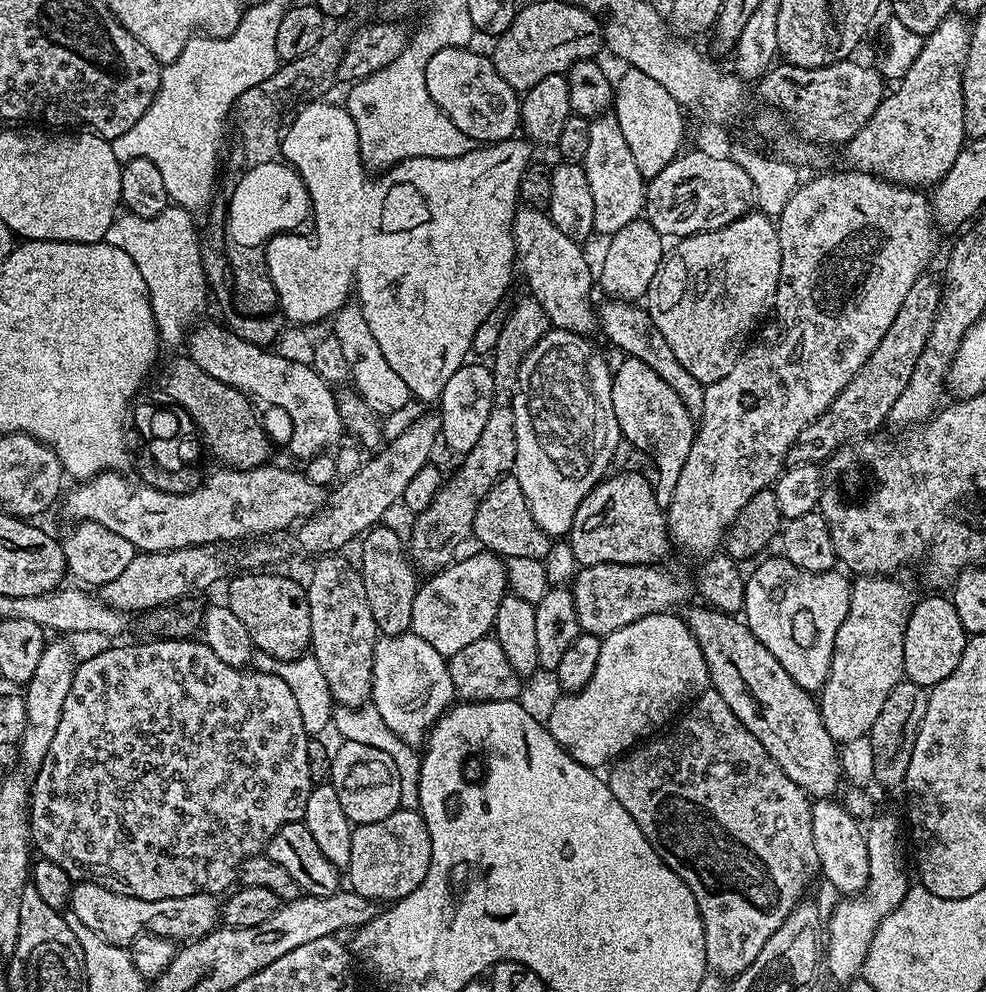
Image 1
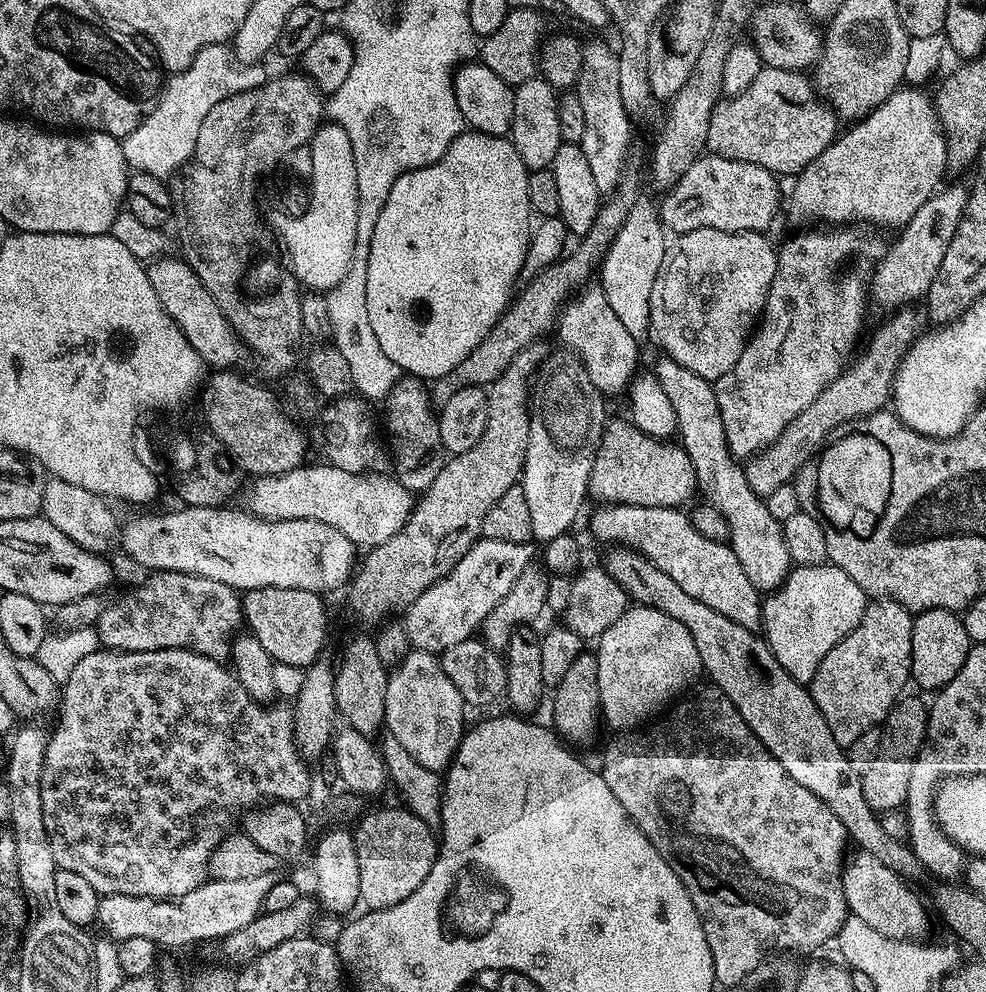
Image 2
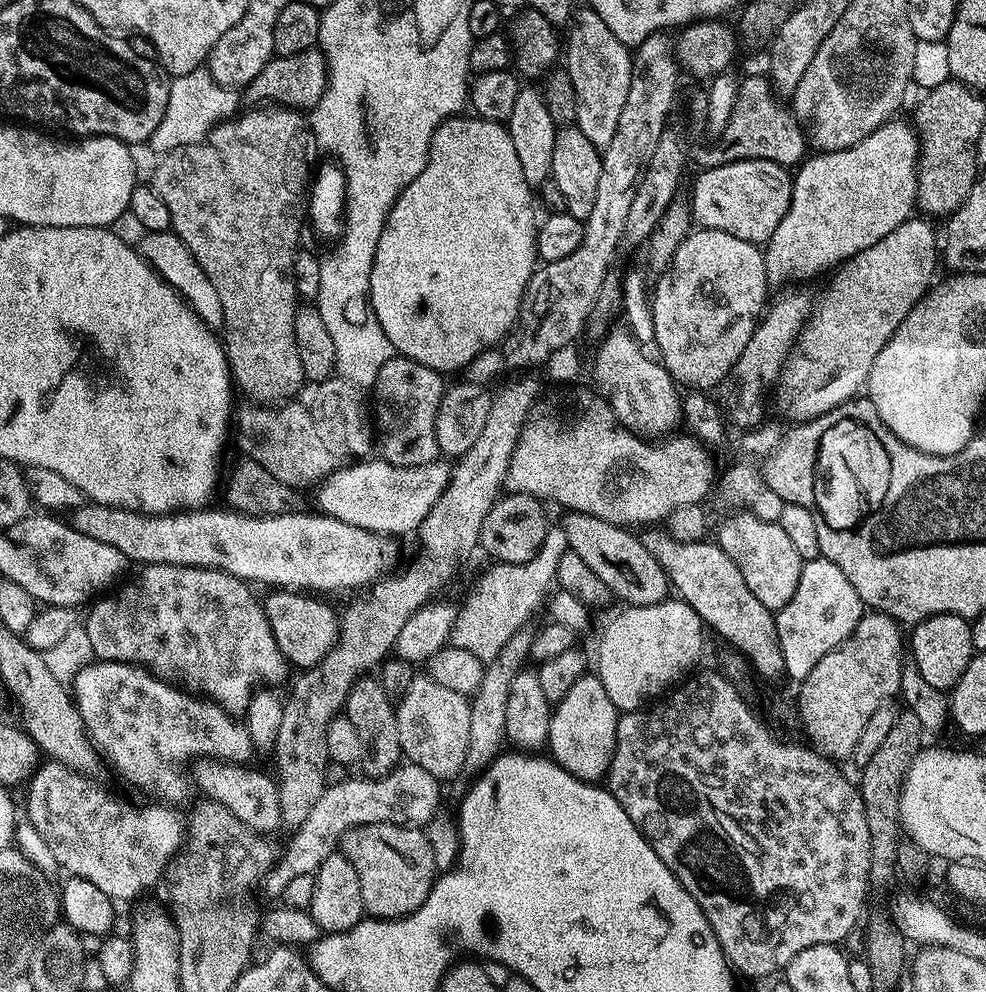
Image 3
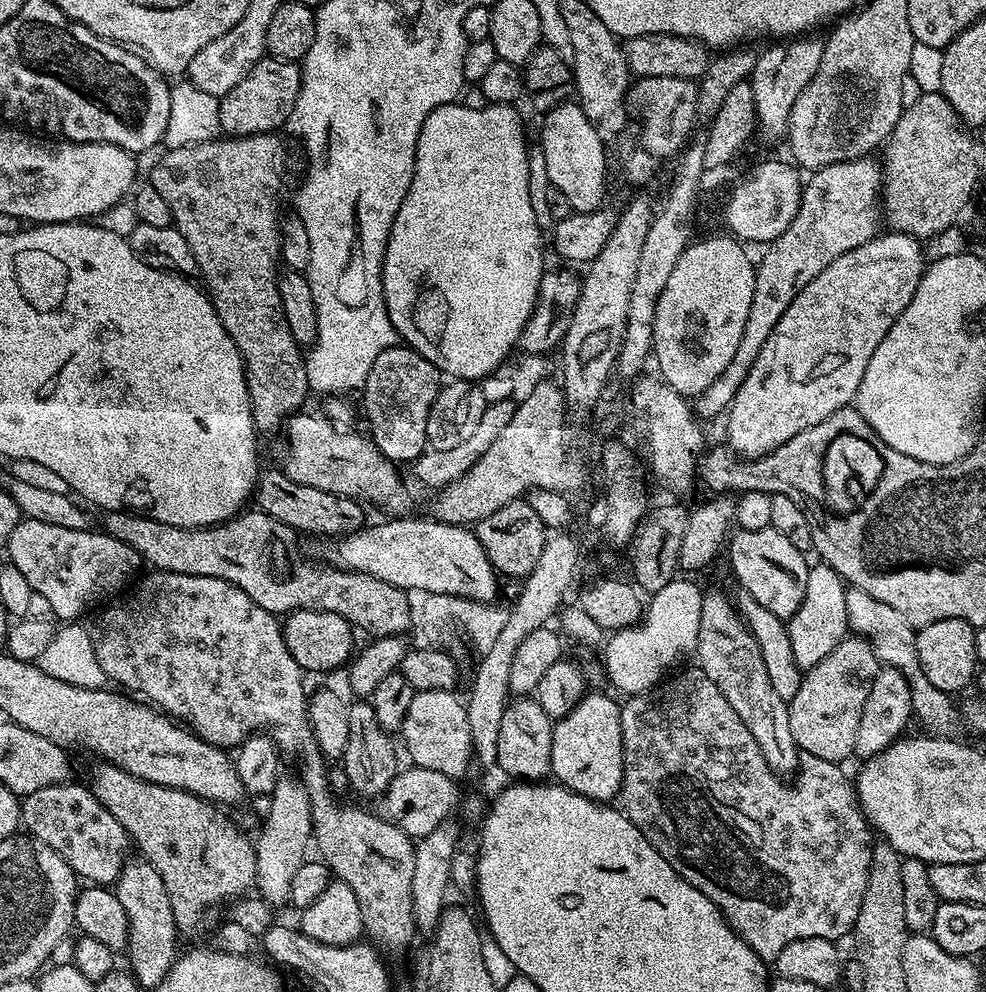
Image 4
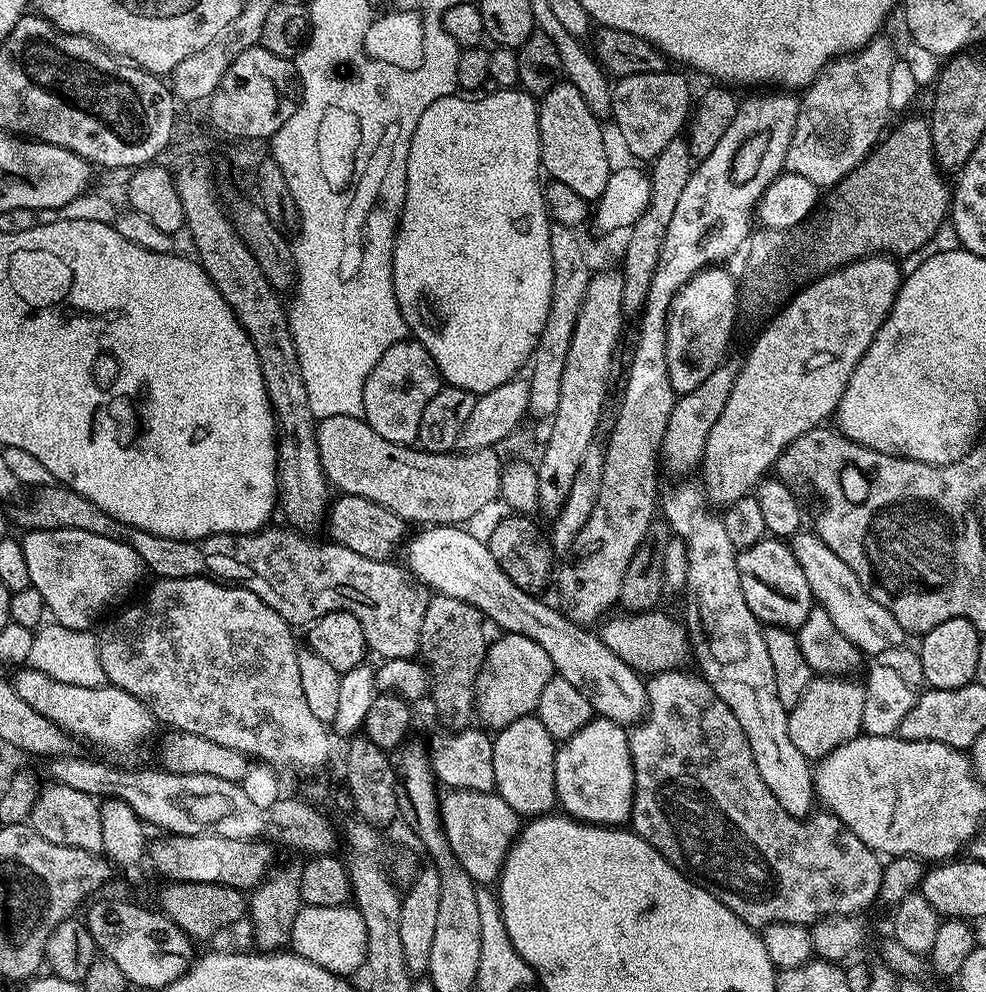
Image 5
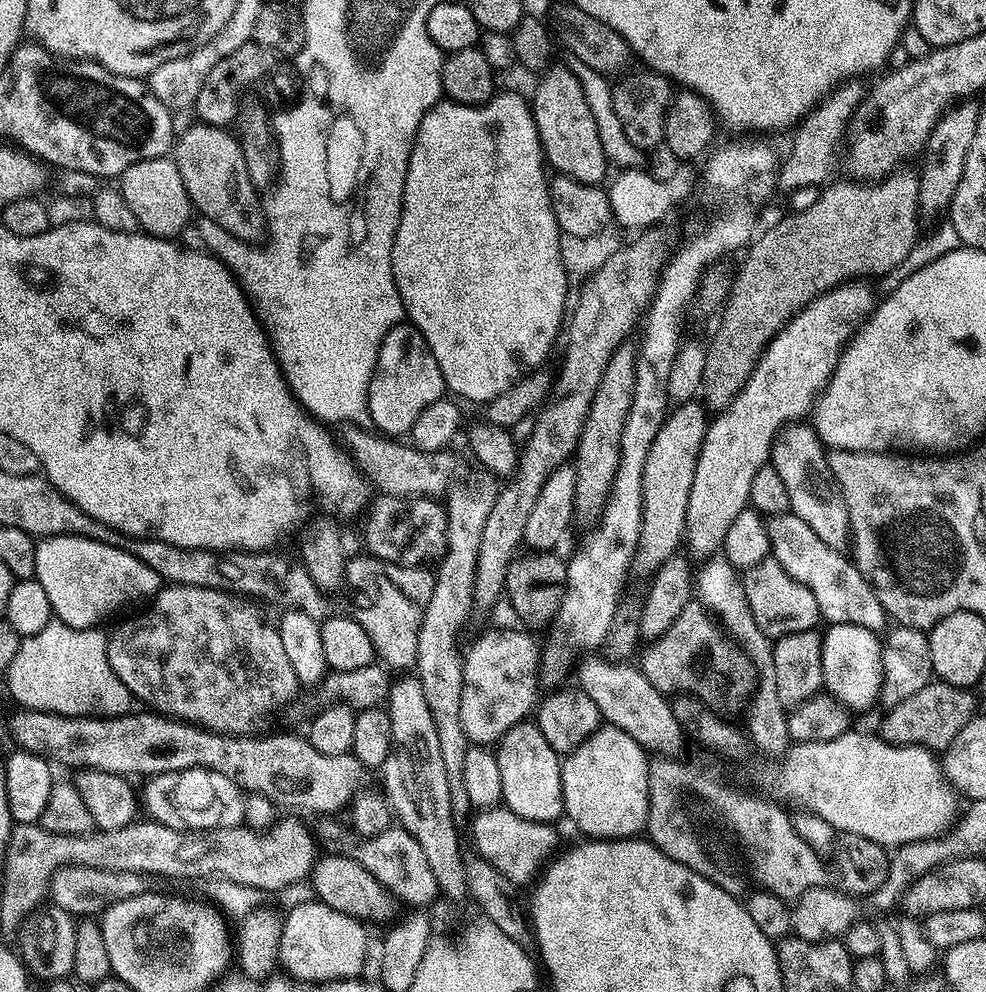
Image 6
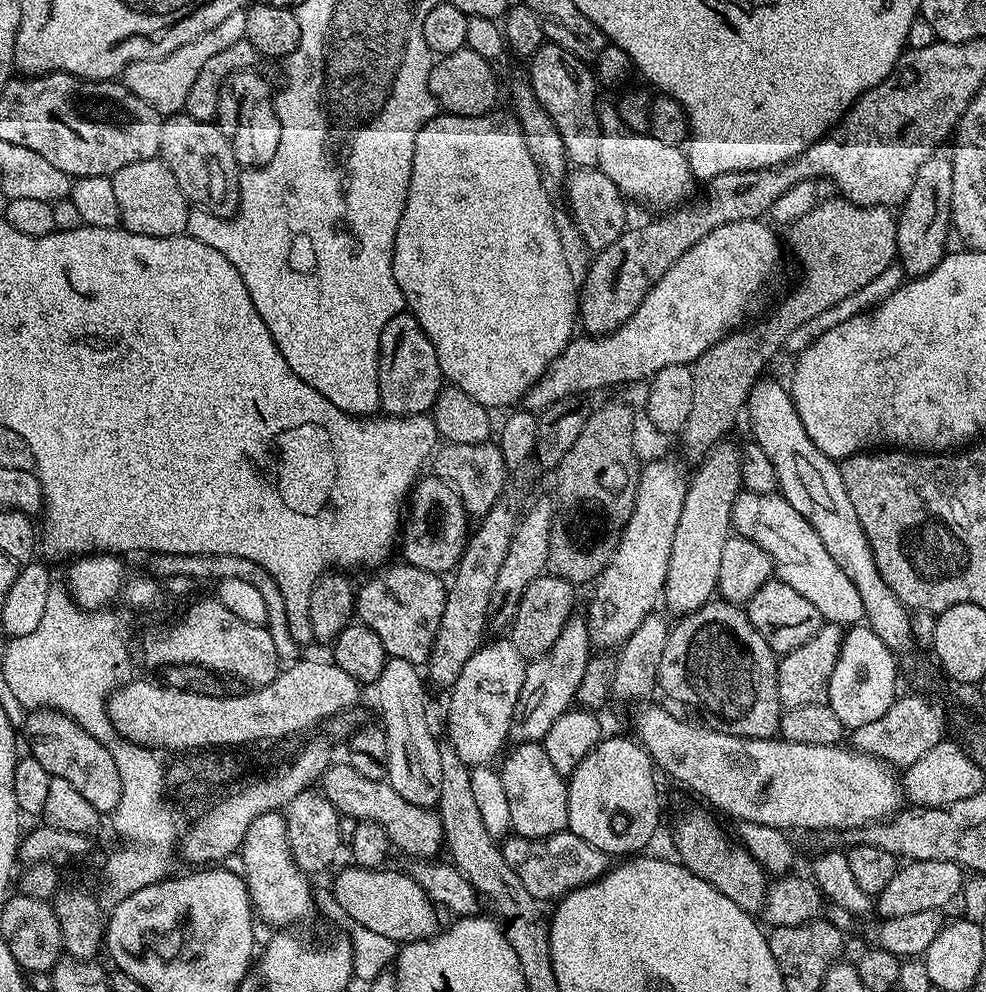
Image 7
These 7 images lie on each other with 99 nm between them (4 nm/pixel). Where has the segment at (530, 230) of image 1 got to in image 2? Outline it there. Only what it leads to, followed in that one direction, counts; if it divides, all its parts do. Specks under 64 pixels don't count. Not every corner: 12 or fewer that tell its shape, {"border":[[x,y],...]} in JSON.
{"border":[[599,283],[560,309],[565,349],[605,397],[637,375],[638,341]]}

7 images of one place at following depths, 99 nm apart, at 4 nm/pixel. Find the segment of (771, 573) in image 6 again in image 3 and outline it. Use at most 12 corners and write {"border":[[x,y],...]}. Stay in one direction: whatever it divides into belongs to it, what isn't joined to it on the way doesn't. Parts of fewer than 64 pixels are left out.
{"border":[[736,510],[716,532],[750,594],[773,610],[804,565],[780,523]]}

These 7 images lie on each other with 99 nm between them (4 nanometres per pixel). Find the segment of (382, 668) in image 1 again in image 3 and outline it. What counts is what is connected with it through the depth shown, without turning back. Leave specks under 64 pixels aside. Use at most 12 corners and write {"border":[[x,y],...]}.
{"border":[[413,675],[395,713],[403,755],[463,773],[469,697]]}

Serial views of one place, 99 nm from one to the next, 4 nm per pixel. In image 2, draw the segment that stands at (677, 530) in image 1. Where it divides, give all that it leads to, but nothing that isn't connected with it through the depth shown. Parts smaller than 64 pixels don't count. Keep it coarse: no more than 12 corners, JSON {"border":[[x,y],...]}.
{"border":[[797,231],[738,362],[715,381],[751,458],[840,375],[886,251]]}

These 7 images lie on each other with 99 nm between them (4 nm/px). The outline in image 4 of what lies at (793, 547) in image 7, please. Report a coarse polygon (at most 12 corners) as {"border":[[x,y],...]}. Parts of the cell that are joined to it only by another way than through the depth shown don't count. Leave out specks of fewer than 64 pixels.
{"border":[[845,591],[848,627],[910,686],[925,733],[958,728],[953,697],[924,676],[917,629],[886,602]]}

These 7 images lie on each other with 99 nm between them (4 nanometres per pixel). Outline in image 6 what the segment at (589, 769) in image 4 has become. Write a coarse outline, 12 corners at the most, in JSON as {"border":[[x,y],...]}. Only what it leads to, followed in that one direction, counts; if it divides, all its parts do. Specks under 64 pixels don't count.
{"border":[[605,723],[563,757],[564,816],[593,840],[648,826],[649,753]]}

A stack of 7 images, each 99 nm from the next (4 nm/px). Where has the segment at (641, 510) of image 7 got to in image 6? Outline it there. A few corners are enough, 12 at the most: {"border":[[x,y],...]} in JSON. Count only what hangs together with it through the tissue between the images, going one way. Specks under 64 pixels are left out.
{"border":[[700,402],[665,416],[642,472],[632,568],[651,577],[684,540],[710,423]]}

